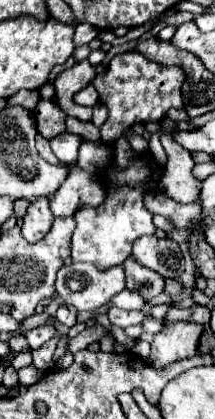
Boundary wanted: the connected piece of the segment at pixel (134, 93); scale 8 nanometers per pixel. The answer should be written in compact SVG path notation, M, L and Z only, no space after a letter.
M137 51L119 53L111 59L105 73L97 75L93 79L93 85L99 93L99 99L109 107L109 117L101 125L101 141L113 143L121 137L123 129L135 125L135 123L147 123L147 121L161 121L167 111L183 109L181 99L181 85L183 85L183 69L181 67L167 67L159 65L155 61L145 59Z

